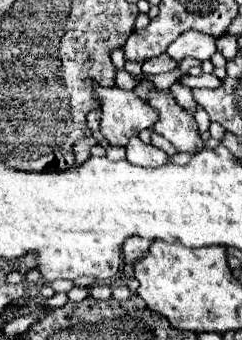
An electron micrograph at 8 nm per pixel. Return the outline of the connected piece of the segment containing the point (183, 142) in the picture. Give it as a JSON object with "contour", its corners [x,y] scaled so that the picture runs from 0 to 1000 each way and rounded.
{"contour":[[[640,262],[624,274],[616,303],[657,326],[657,350],[632,368],[632,385],[723,432],[731,450],[781,450],[806,456],[839,441],[847,415],[831,409],[831,391],[814,379],[814,362],[798,338],[781,338],[764,321],[748,321],[715,279],[665,274]]]}

